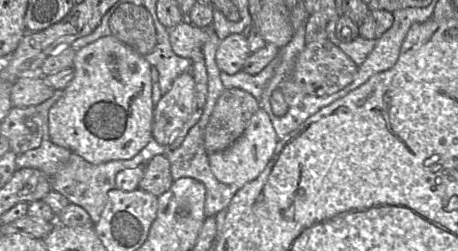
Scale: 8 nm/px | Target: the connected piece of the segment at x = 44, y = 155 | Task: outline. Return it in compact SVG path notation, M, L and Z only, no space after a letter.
M54 90L54 94L49 99L36 106L43 120L42 142L39 147L18 154L16 165L17 168L35 168L47 174L50 177L52 190L65 196L69 203L84 208L89 214L93 224L96 224L107 203L108 192L116 188L115 179L117 173L123 169L145 166L155 155L165 154L167 156L169 146L161 145L154 139L151 139L143 149L130 159L92 164L71 150L56 145L49 138L47 124L48 113L52 105L62 94L63 90Z

